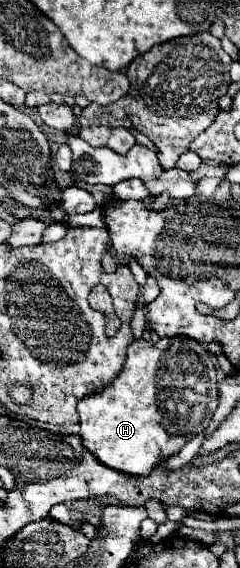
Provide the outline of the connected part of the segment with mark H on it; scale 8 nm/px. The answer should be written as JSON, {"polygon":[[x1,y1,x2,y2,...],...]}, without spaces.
{"polygon":[[168,337,160,339,158,343,138,339,128,347,128,357,124,361,120,375,116,375,114,381,108,383,104,389,94,391,78,401,82,427,80,435,84,447,90,449,96,455,96,459,100,459,104,465,120,469,130,475,144,477,154,469,154,465,160,459,178,453,186,441,202,433,208,427,216,407,218,407,216,367,202,343,188,337]]}

